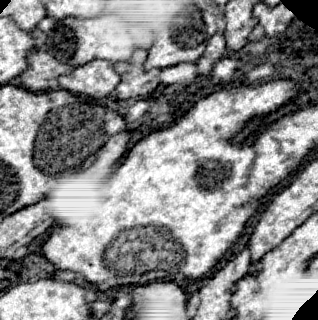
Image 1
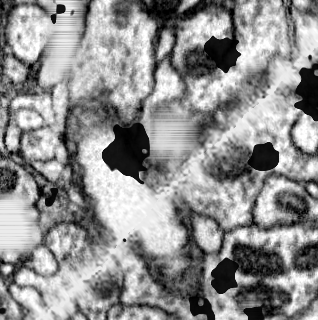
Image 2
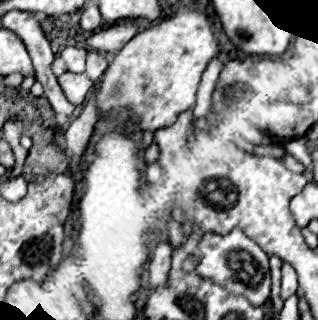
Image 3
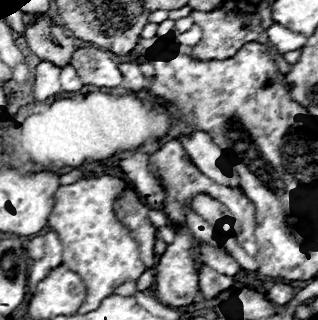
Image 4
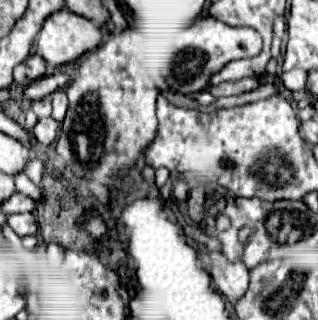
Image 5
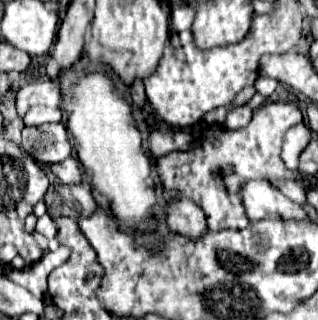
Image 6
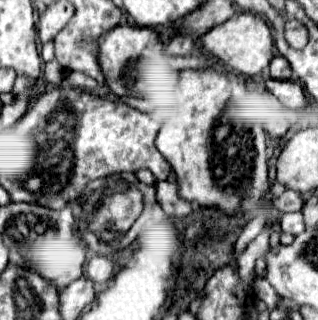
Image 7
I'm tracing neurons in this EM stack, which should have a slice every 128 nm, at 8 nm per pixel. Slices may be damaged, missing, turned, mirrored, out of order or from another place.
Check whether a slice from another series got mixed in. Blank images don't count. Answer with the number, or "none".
1

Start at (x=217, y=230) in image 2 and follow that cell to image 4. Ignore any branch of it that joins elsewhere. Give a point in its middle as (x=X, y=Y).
(x=200, y=148)

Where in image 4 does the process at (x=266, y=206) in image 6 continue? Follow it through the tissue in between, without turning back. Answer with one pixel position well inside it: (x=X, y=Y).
(x=212, y=210)

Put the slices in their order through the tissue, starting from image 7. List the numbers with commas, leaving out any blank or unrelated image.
7, 5, 3, 2, 6, 4

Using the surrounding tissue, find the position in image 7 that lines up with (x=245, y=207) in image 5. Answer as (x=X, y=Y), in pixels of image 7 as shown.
(x=72, y=207)

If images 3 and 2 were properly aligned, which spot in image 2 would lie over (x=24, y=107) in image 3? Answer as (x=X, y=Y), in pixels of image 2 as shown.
(x=10, y=183)

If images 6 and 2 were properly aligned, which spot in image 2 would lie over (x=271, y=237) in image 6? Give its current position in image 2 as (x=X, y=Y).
(x=279, y=230)

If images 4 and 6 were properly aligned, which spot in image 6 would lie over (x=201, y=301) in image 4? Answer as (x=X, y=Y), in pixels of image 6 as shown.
(x=304, y=136)

